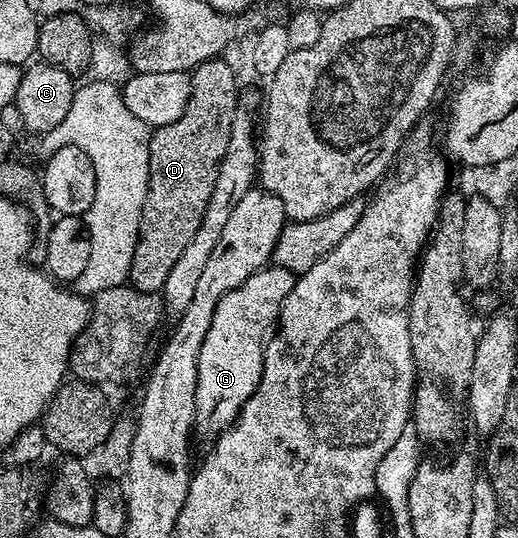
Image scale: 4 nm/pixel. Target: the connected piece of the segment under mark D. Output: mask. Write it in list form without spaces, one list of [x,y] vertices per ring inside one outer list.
[[[225,57],[209,58],[202,62],[190,74],[191,95],[180,120],[172,124],[164,124],[150,135],[150,175],[148,176],[148,196],[144,200],[144,208],[140,216],[138,243],[132,256],[129,285],[145,294],[158,294],[164,288],[164,280],[168,280],[168,272],[172,272],[176,260],[180,260],[184,248],[188,248],[188,240],[196,236],[196,228],[200,228],[204,208],[208,208],[208,200],[212,196],[212,188],[216,184],[216,176],[220,164],[224,160],[224,152],[228,148],[228,140],[232,136],[232,120],[234,113],[240,109],[240,89],[234,70],[225,62]]]

